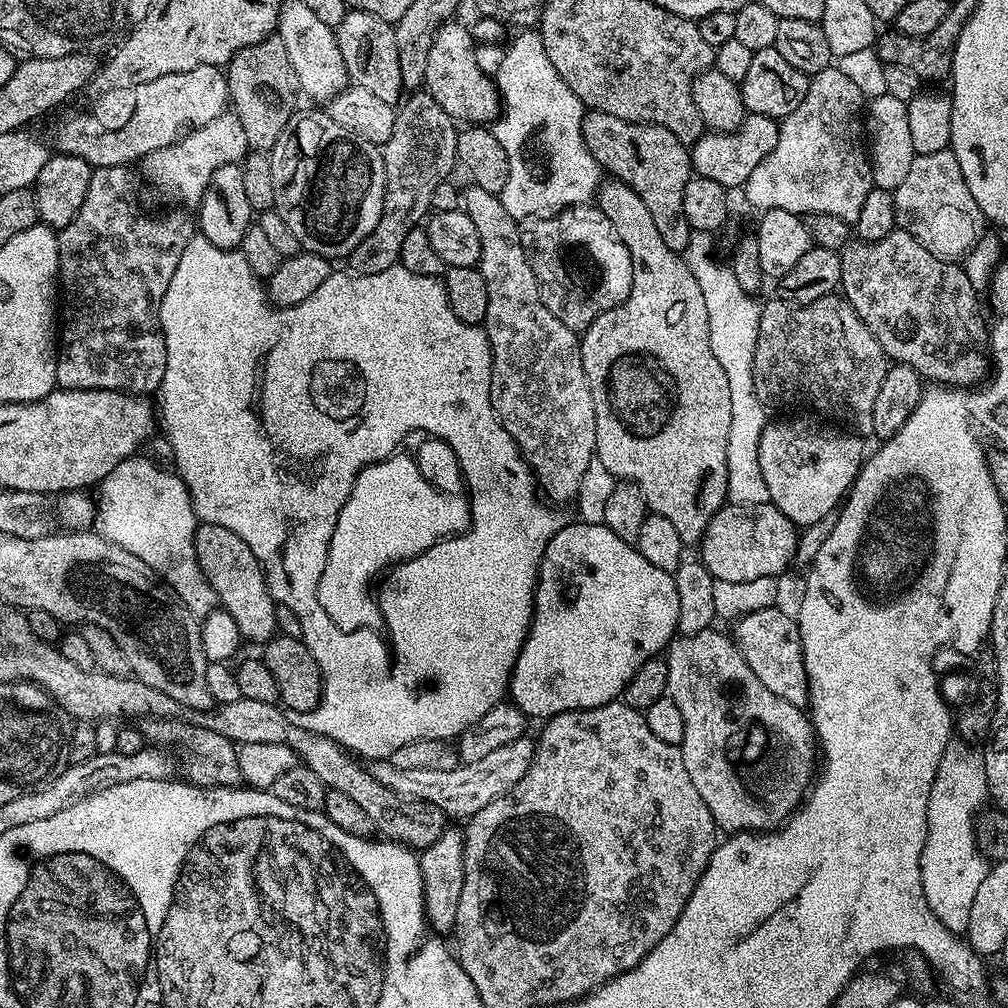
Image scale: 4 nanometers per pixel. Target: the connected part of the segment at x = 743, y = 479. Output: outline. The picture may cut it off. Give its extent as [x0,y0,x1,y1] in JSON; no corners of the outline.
[683,232,770,506]

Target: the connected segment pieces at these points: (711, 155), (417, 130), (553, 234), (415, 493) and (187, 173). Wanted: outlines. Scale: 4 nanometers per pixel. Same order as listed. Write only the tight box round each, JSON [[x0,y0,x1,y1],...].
[[691,114,780,189],[346,90,458,276],[520,206,632,330],[316,482,472,632],[142,111,250,205]]

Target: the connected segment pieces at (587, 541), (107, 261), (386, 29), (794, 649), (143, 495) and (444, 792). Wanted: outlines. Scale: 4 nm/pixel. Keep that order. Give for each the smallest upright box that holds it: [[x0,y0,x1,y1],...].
[[507,523,679,718],[56,166,194,397],[335,9,405,106],[734,606,808,708],[94,459,218,618],[370,735,534,817]]

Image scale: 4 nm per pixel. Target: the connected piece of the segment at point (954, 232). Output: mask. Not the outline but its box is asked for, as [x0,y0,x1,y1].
[894,150,986,262]

